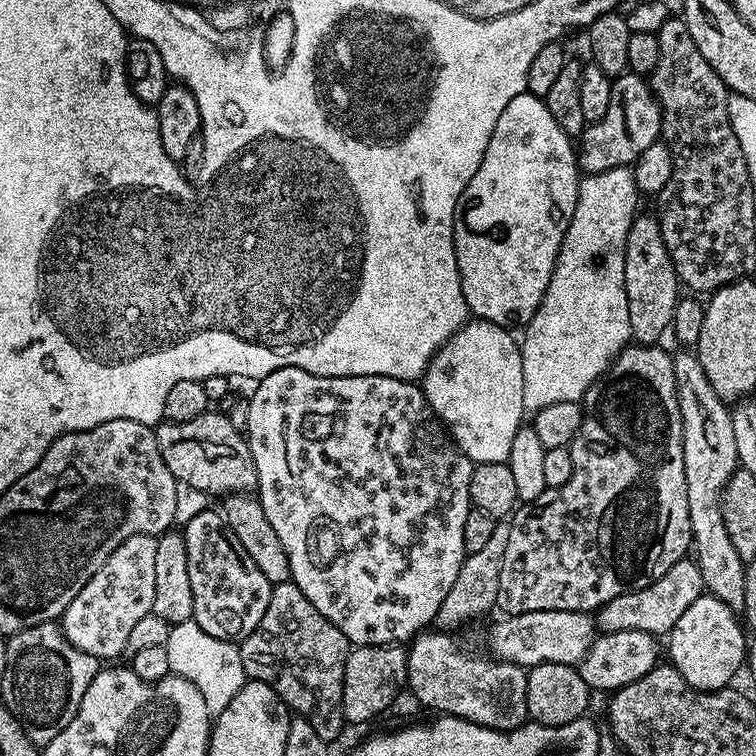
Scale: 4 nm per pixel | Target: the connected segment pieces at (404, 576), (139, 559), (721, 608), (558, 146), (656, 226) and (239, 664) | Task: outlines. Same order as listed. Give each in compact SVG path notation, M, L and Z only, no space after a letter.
M279 368L271 372L268 376L263 377L257 384L260 385L257 386L252 400L249 399L247 401L248 426L246 429L246 439L248 449L250 449L254 458L254 466L256 467L256 488L258 489L260 505L270 522L270 526L274 526L278 538L282 538L282 546L286 550L286 558L290 558L290 570L292 571L291 583L296 584L298 590L302 590L302 594L306 594L306 598L310 598L310 602L314 607L327 620L334 622L334 626L338 626L338 630L342 630L342 634L346 634L349 645L395 644L400 646L421 635L427 629L424 627L429 627L433 623L435 615L438 614L438 608L445 601L446 594L449 593L455 578L458 576L459 568L465 560L466 553L464 551L464 543L462 542L462 526L466 526L466 514L470 511L472 503L472 499L470 498L470 474L474 467L472 461L456 447L440 421L436 419L432 409L428 407L428 399L424 396L419 383L390 378L389 376L319 376L301 368Z
M138 533L126 538L110 558L96 569L96 573L78 590L74 602L64 611L62 631L64 637L82 650L99 658L107 660L122 648L121 642L127 641L130 630L142 618L152 611L154 602L154 565L158 554L156 536Z
M705 594L678 618L668 640L668 656L673 668L677 668L686 682L704 692L727 688L733 683L736 671L741 671L746 660L746 634L740 630L737 613L723 604L716 596Z
M527 90L522 94L518 94L518 98L514 98L514 102L510 102L510 106L506 106L506 110L502 110L502 115L498 118L498 126L494 126L494 134L490 134L490 142L486 146L486 152L482 154L478 170L474 170L474 178L470 178L466 182L466 190L462 190L462 194L458 198L454 222L452 223L452 241L454 242L454 254L456 255L456 269L460 275L464 301L473 317L505 326L513 326L512 324L523 326L531 321L533 314L538 310L538 306L546 294L546 286L550 282L550 274L556 265L565 227L576 205L578 169L573 141L571 144L568 140L571 140L569 133L560 129L558 122L544 105L543 99L532 95Z
M640 214L632 222L626 246L624 277L632 340L640 346L659 345L664 332L666 336L672 326L672 315L678 299L678 293L676 293L678 277L664 240L660 236L660 223L653 215Z
M193 619L171 625L168 640L163 646L170 660L170 673L188 680L200 691L209 713L221 712L230 702L230 698L234 698L234 694L238 694L238 690L246 683L246 675L244 676L246 660L240 656L239 647L233 641L206 634L206 630L202 630L202 626L198 626Z

